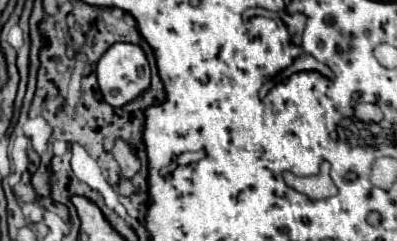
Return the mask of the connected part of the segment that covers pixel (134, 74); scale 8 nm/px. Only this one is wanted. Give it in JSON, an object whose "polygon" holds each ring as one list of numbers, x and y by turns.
{"polygon":[[115,43,99,59,97,79,99,79,101,93,109,105,121,107,125,103,131,103,133,99,137,99,137,95,147,91,149,83,151,83,151,69,149,69,149,61,145,57,145,51,135,43]]}

